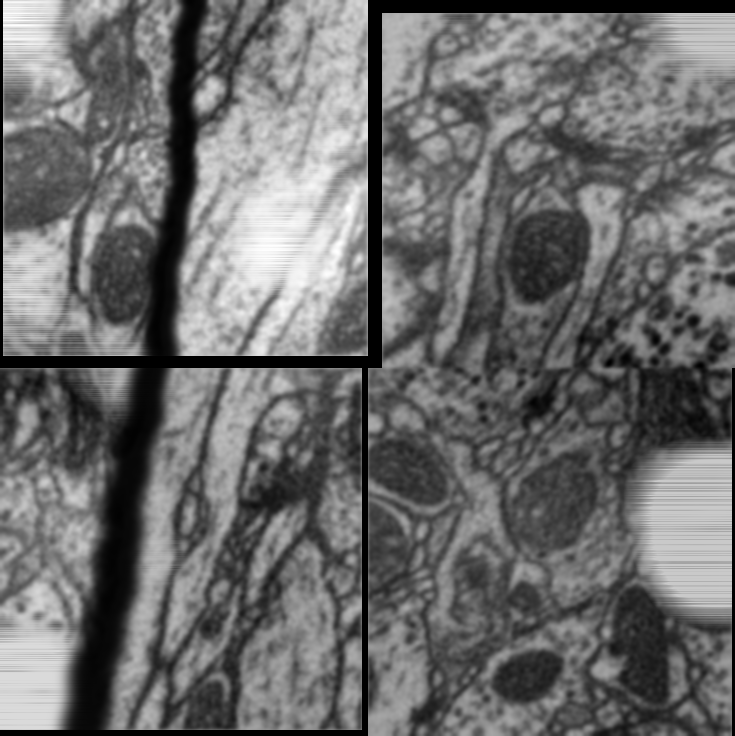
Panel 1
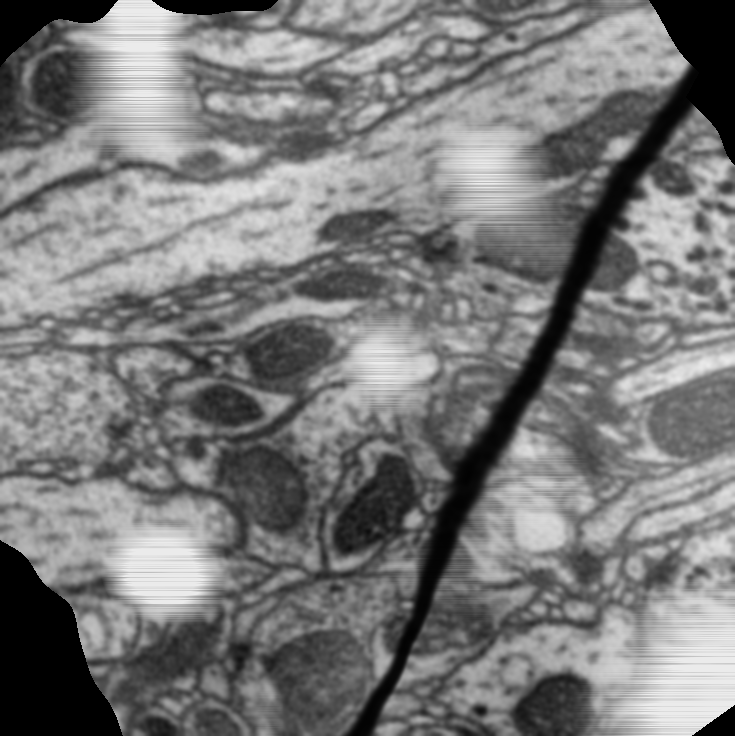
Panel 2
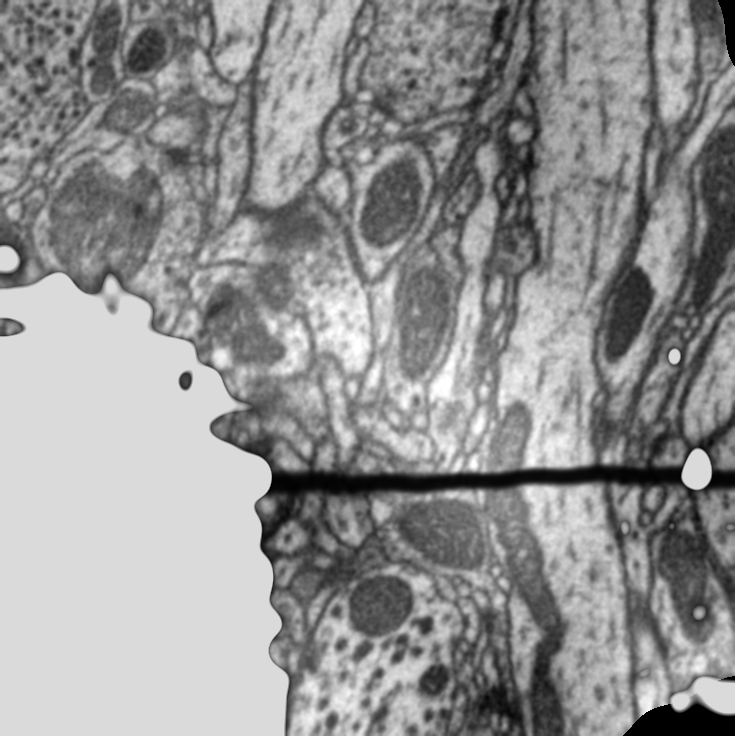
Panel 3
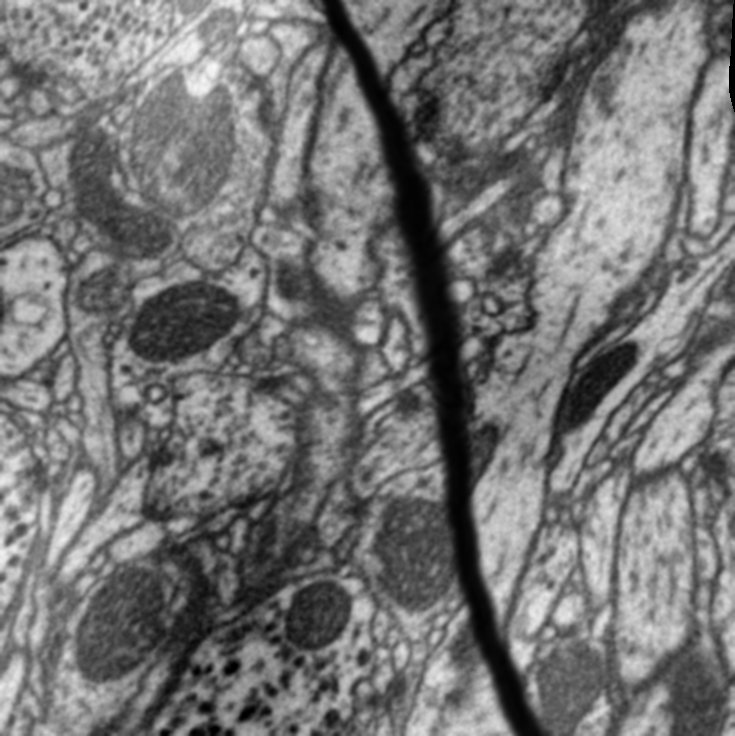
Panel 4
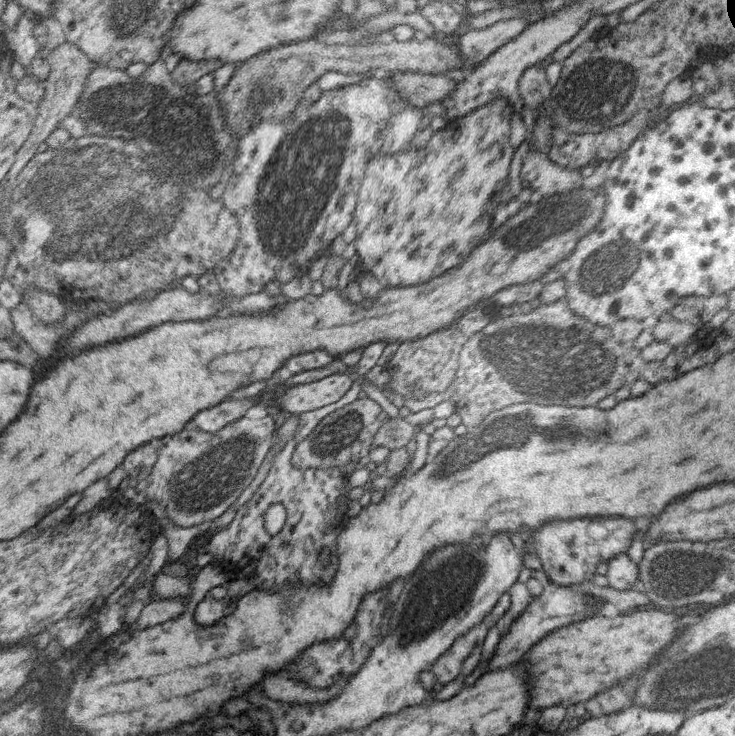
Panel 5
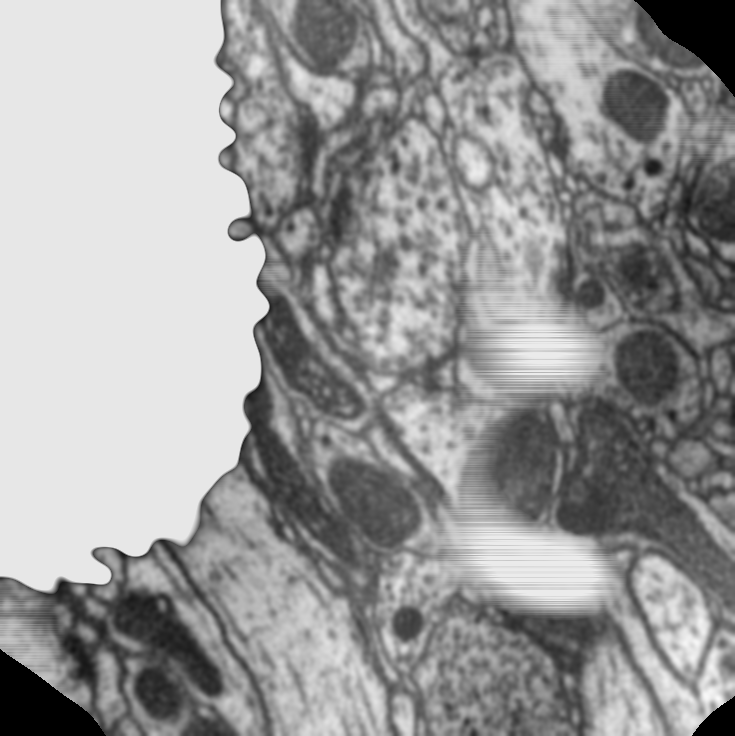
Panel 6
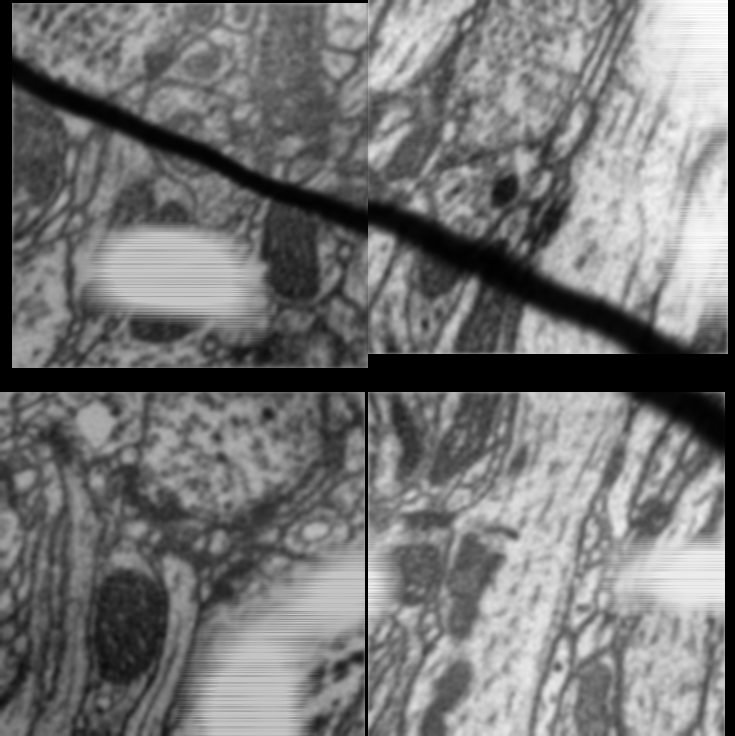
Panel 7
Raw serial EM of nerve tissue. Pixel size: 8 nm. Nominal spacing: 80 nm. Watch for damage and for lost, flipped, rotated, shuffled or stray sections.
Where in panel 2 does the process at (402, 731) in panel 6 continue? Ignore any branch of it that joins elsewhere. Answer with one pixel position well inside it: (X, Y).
(337, 290)

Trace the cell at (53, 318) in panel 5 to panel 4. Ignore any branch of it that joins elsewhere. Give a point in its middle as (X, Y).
(260, 55)

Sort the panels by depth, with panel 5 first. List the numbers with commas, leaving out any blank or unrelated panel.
5, 4, 3, 2, 7, 1, 6

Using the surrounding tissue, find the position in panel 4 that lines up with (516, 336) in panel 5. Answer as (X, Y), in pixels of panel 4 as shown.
(385, 529)

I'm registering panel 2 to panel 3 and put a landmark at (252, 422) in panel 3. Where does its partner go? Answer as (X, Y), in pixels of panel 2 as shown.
(446, 468)

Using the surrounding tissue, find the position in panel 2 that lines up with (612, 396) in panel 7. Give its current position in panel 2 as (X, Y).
(252, 178)

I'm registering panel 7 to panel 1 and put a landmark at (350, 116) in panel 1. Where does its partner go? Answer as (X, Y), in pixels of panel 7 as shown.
(707, 116)

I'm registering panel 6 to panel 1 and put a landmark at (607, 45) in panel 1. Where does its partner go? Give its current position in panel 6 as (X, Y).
(475, 218)

